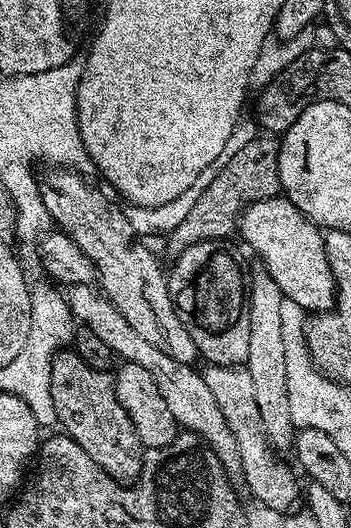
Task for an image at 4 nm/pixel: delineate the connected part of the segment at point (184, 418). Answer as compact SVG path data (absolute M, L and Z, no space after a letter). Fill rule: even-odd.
M91 285L74 286L67 291L68 307L72 310L73 319L77 323L86 325L90 332L95 332L106 344L106 348L112 350L113 355L119 356L124 362L142 364L150 376L154 376L154 384L158 384L158 392L162 392L162 400L170 407L170 412L174 412L174 420L185 431L197 434L199 438L208 444L218 456L218 460L224 465L224 469L229 475L236 476L241 473L240 456L238 454L238 444L234 440L234 432L230 432L230 424L226 424L226 416L222 416L222 408L218 408L218 400L206 388L206 380L199 369L193 368L187 362L179 362L166 352L154 348L114 308L114 304L109 302L97 289ZM93 289L93 290L92 290Z

